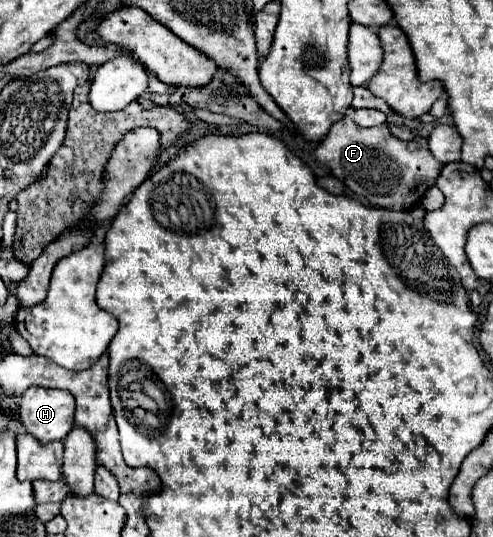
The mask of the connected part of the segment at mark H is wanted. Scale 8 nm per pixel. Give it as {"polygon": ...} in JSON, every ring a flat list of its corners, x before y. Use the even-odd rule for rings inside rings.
{"polygon":[[30,387,20,395,20,421,40,443,50,443,54,439,62,441,74,429,74,397,60,389]]}

